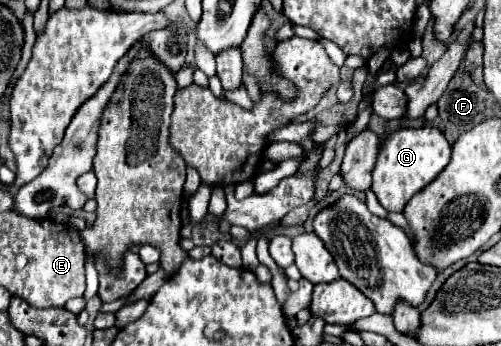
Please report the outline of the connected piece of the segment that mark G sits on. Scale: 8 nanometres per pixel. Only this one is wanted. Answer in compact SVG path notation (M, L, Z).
M430 124L422 128L396 130L380 144L380 156L372 172L372 192L388 212L402 212L408 200L424 186L428 186L446 168L446 164L450 162L450 154L452 148L448 140L438 128Z

